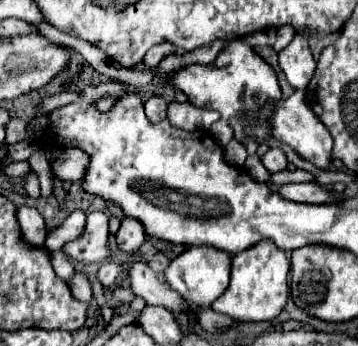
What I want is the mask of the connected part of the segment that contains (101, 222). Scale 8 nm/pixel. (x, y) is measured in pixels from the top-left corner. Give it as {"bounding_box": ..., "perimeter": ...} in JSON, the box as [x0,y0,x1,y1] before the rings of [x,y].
{"bounding_box":[64,212,110,264],"perimeter":[[[92,212],[86,218],[82,236],[64,244],[64,252],[82,264],[98,264],[110,258],[108,242],[108,216],[104,212]]]}

